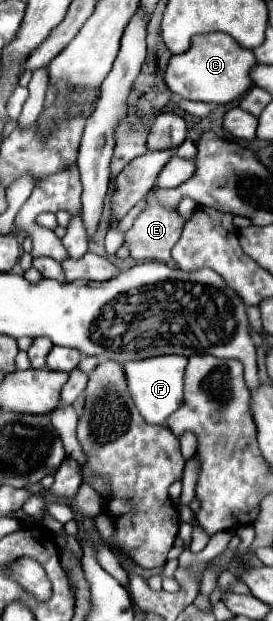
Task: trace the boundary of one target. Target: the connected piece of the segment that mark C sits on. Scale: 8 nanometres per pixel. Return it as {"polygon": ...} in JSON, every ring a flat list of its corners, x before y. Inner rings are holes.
{"polygon":[[227,33,195,35,189,51,173,55,165,69,167,87,181,99,203,101,213,105,225,105,245,95,253,81,249,77,251,67,257,63,253,51,239,47]]}

